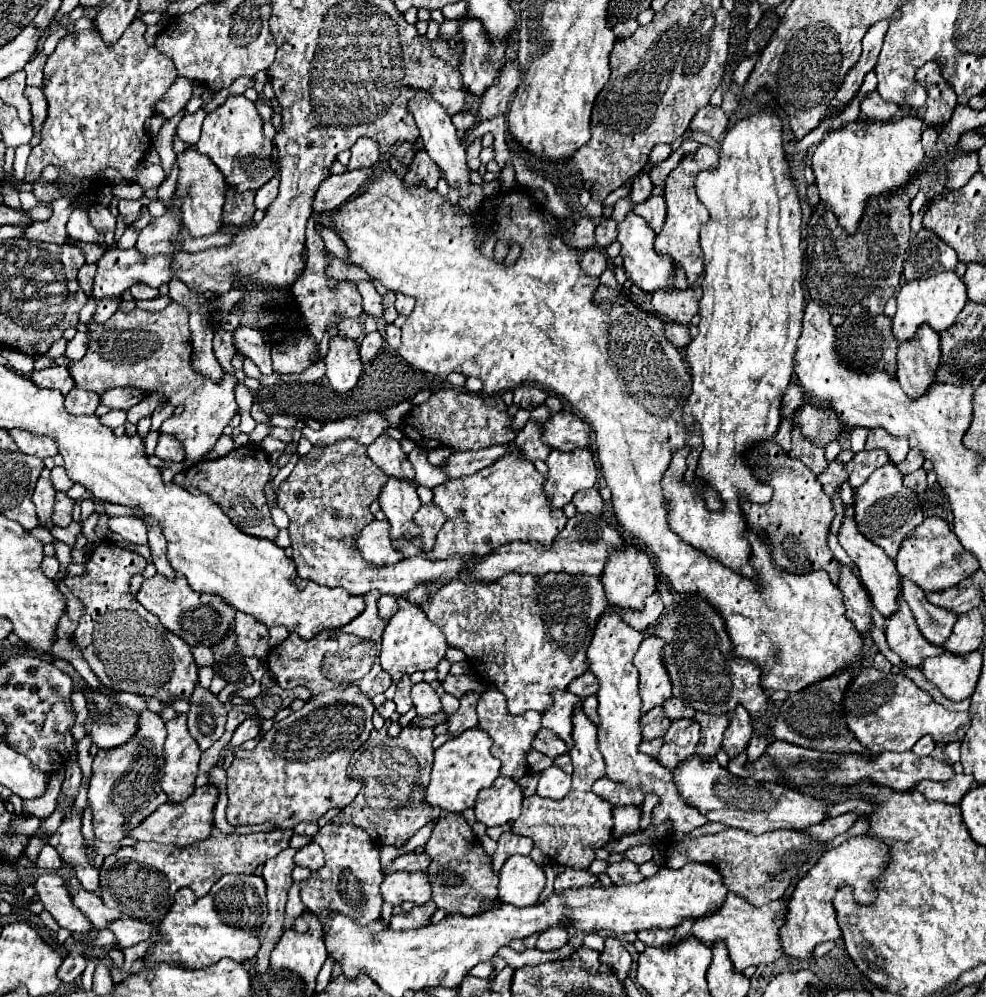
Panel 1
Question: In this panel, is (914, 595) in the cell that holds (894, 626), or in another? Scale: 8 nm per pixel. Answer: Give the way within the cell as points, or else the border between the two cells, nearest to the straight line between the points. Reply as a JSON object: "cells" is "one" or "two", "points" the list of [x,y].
{"cells":"two","points":[[901,594],[903,594],[904,600],[909,604],[918,630],[921,631],[923,637],[930,644]]}

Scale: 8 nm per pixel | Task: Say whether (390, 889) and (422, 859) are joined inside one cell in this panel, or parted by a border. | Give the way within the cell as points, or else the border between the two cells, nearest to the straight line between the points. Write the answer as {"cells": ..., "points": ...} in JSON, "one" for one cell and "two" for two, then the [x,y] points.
{"cells":"two","points":[[388,874],[398,873],[401,871],[409,873],[425,871]]}

